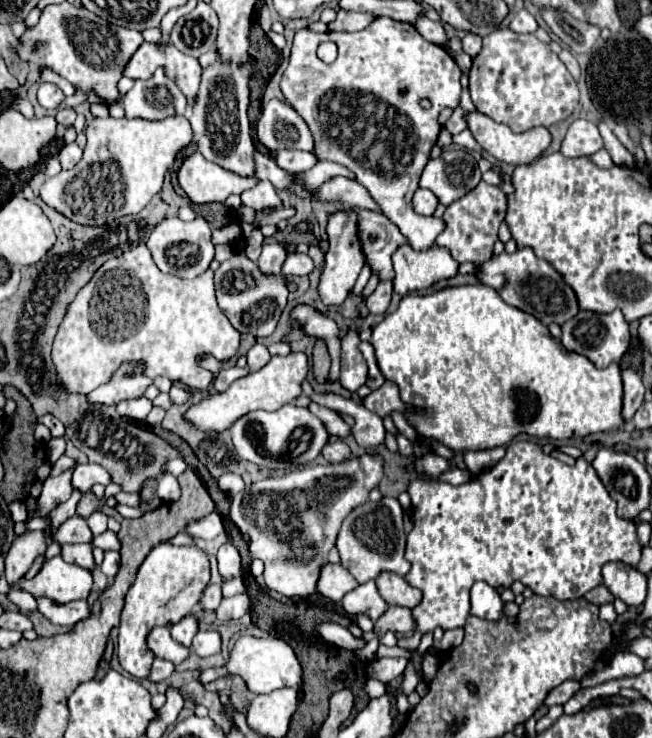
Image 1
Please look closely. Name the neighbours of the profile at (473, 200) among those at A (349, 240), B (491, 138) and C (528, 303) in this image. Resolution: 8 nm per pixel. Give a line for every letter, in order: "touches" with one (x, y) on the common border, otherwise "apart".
A: apart
B: apart
C: touches (485, 260)

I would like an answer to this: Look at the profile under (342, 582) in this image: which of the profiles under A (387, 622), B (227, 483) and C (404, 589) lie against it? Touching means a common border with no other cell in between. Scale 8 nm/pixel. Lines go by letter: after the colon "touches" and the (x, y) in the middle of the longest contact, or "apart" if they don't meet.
A: apart
B: apart
C: apart

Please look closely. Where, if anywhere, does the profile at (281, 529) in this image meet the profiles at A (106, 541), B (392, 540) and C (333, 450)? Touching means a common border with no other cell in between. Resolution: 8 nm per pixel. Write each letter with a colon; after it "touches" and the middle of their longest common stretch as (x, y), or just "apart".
A: apart
B: touches (345, 518)
C: touches (337, 462)

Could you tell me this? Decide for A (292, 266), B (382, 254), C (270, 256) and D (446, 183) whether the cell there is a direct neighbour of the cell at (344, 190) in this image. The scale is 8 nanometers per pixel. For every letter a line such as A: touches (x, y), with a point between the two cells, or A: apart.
A: apart
B: touches (368, 209)
C: apart
D: apart

